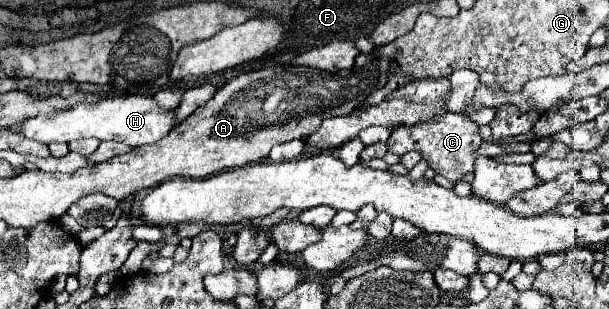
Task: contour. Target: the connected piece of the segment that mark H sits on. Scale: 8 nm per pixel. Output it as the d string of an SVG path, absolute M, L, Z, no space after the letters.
M119 96L119 98L105 98L97 106L87 106L79 104L73 110L55 114L55 116L45 116L39 114L35 118L29 118L21 124L21 134L25 138L39 140L43 144L51 142L73 142L77 138L97 138L97 140L115 140L123 142L127 146L143 146L157 142L159 138L167 136L171 128L175 126L175 110L163 110L153 96Z

